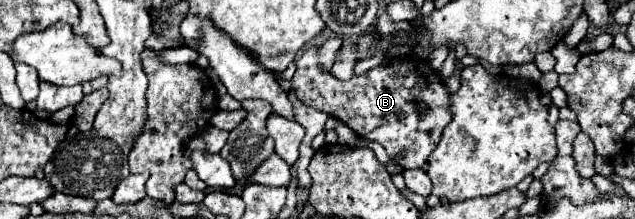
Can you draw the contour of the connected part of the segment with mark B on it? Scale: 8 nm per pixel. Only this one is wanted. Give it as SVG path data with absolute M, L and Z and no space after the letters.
M310 47L298 55L290 91L304 105L346 123L356 135L378 141L404 169L422 167L452 119L450 91L440 73L428 61L406 57L396 63L378 65L364 75L354 75L350 81L340 81L314 63L316 53L320 53L320 47Z

